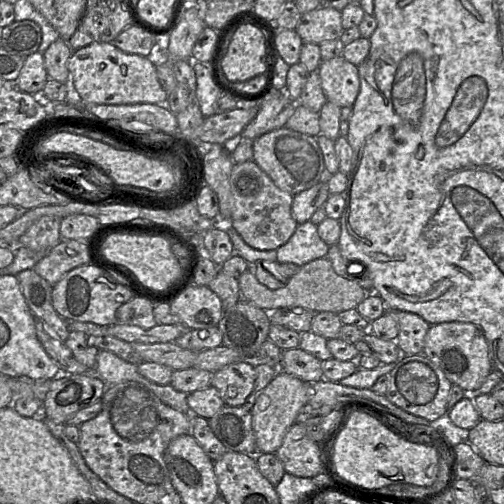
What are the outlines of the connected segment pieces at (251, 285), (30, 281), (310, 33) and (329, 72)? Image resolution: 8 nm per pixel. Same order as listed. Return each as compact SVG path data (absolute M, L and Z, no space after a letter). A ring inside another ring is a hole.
M326 257L304 264L295 275L287 280L283 287L276 290L261 284L255 274L248 270L238 277L238 284L244 299L267 312L282 308L304 308L314 313L334 312L338 314L357 308L368 292L374 292L366 291L355 281L339 276Z
M33 269L24 270L16 277L34 317L42 320L53 334L65 342L70 331L67 327L67 321L53 307L53 285L39 276Z
M327 4L301 15L296 32L303 43L321 44L339 39L344 31L341 12Z
M343 56L321 61L317 71L328 101L340 107L352 107L360 91L358 66Z

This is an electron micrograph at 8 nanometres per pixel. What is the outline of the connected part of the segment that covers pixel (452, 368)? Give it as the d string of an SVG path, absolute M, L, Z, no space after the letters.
M445 322L431 325L424 340L423 354L466 393L474 394L494 370L491 352L483 329L474 323Z

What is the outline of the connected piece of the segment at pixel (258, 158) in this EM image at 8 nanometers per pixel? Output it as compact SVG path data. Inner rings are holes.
M281 127L253 140L252 148L256 164L278 188L293 196L326 181L328 174L317 137Z

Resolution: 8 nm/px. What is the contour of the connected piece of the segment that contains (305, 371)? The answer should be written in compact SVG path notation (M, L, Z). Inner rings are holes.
M300 347L282 350L278 370L294 375L306 383L323 379L322 361Z

